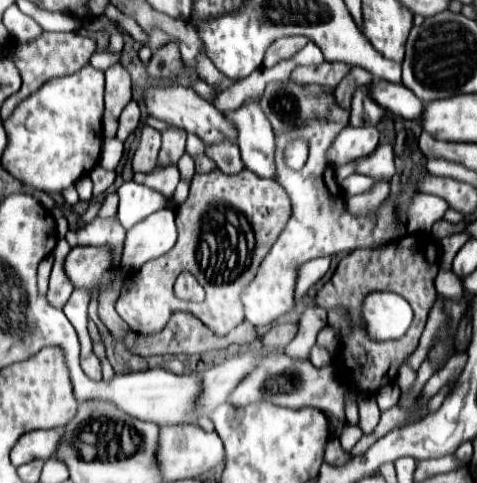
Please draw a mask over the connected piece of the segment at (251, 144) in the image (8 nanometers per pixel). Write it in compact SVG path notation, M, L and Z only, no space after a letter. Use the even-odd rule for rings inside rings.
M258 103L230 111L228 119L238 127L238 145L244 165L262 179L276 179L274 135L266 115L258 109Z

